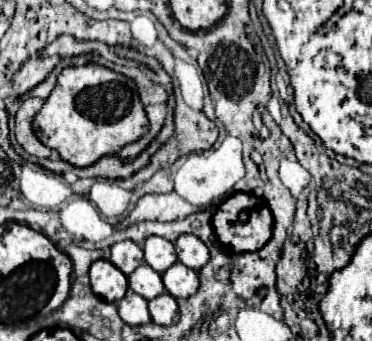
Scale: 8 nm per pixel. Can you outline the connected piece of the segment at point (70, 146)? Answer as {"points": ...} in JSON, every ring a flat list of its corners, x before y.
{"points":[[99,64,71,66,57,76,57,84,33,120,35,136,73,166,91,166,101,156,119,152,149,130,149,120,135,90,135,82]]}

